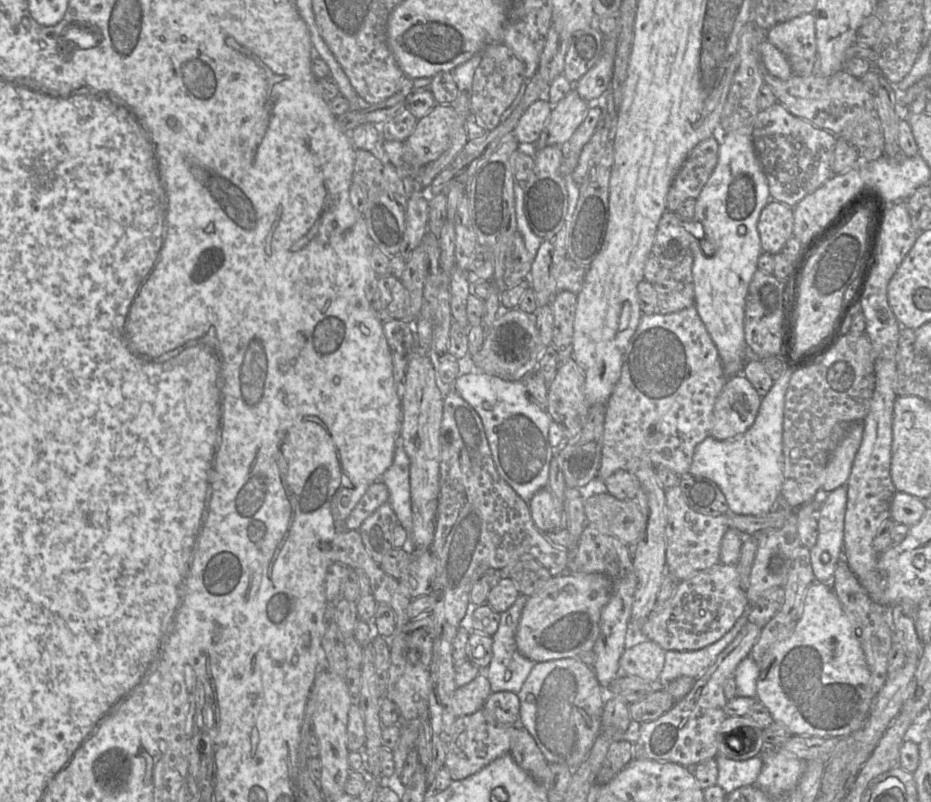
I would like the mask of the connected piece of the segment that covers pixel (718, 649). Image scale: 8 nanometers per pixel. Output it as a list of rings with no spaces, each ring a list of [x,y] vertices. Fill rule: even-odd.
[[[747,612],[737,620],[733,628],[720,640],[702,649],[695,651],[666,651],[664,667],[658,682],[663,686],[681,676],[689,676],[694,679],[701,677],[748,622]]]

